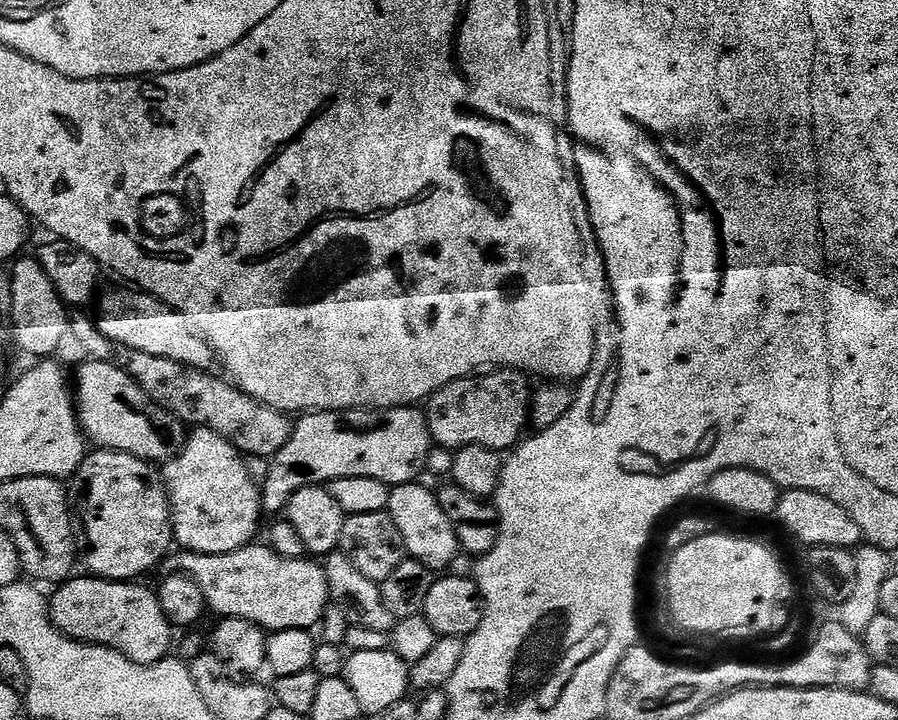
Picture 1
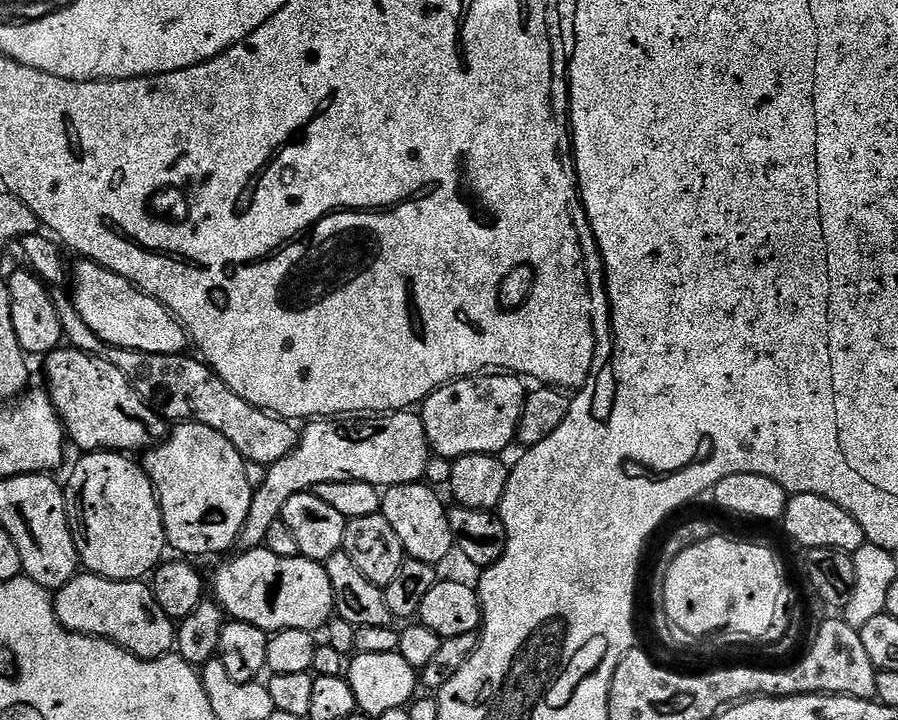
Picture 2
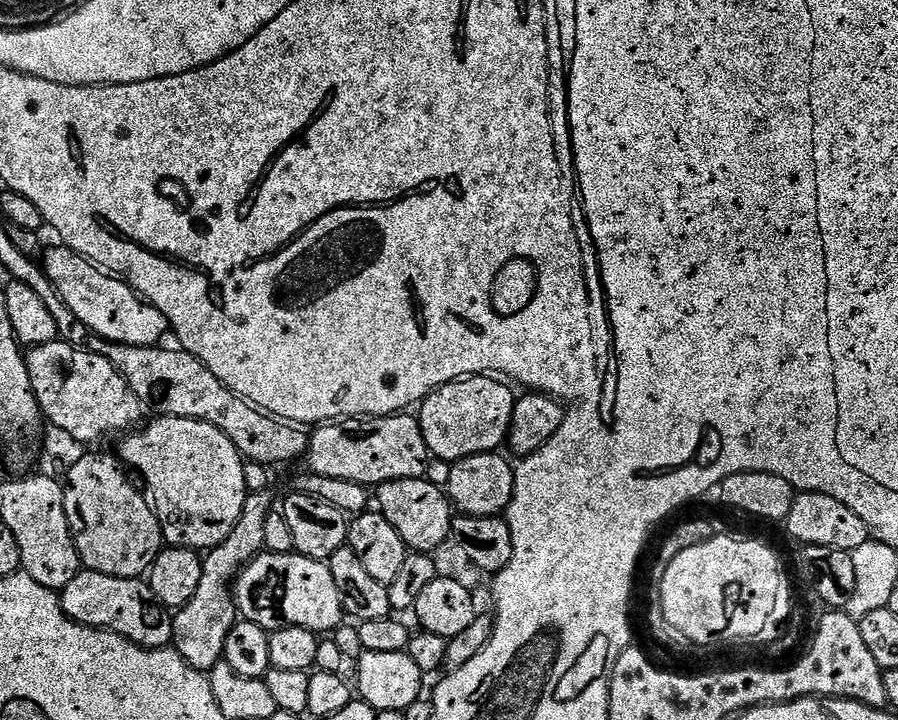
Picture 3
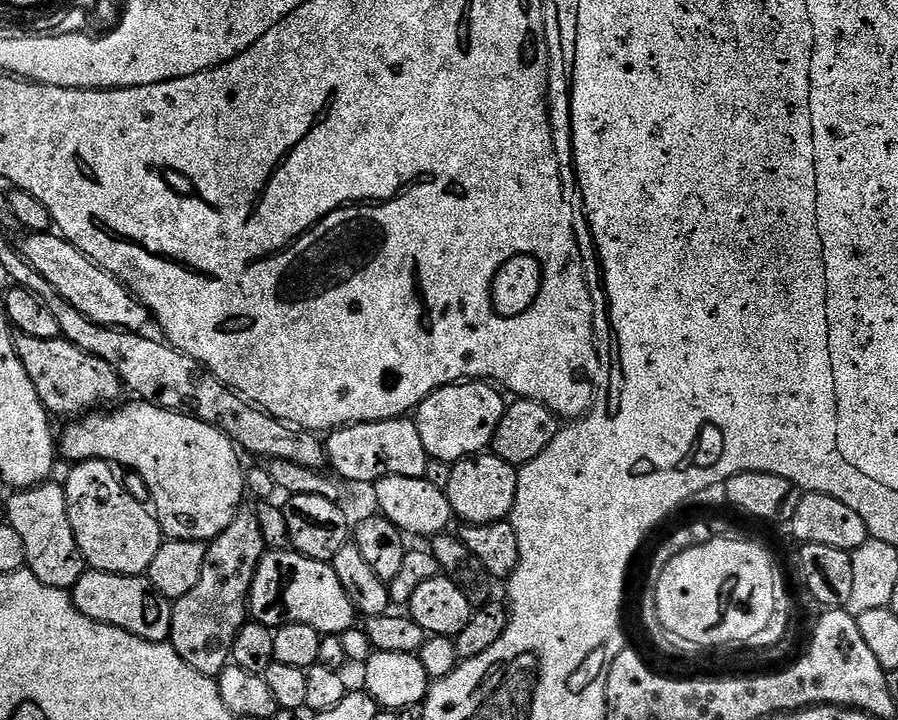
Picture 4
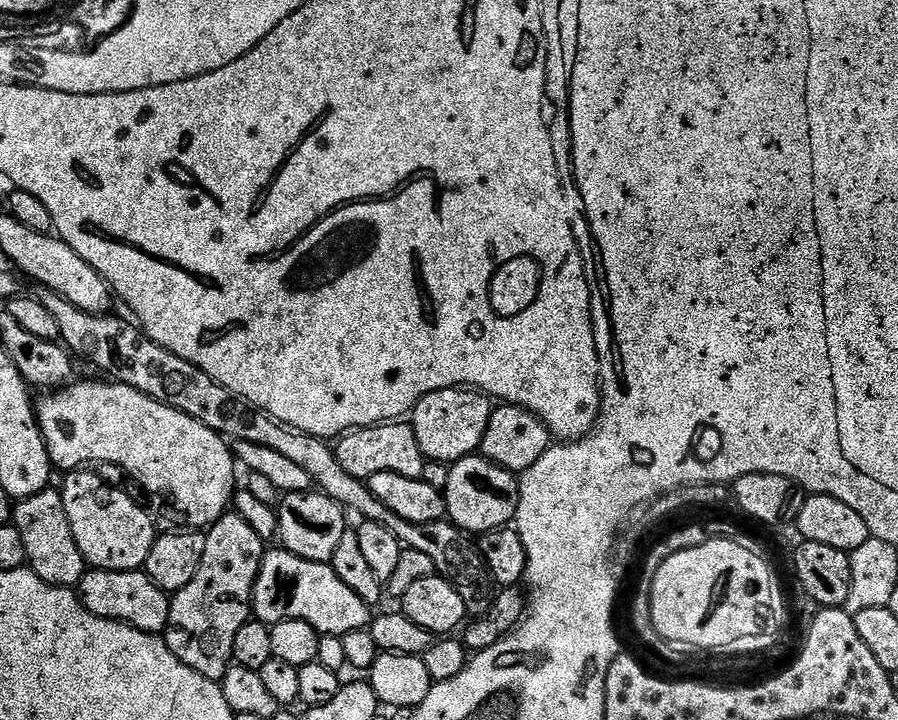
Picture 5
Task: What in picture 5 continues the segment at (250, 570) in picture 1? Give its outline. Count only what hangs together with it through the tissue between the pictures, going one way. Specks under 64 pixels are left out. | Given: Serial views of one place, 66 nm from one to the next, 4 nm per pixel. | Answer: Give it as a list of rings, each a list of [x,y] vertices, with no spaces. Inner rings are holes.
[[[282,546],[264,553],[252,591],[252,610],[255,619],[269,626],[283,620],[310,622],[321,636],[343,637],[359,628],[367,629],[374,616],[373,609],[338,578],[331,564],[298,558]]]

